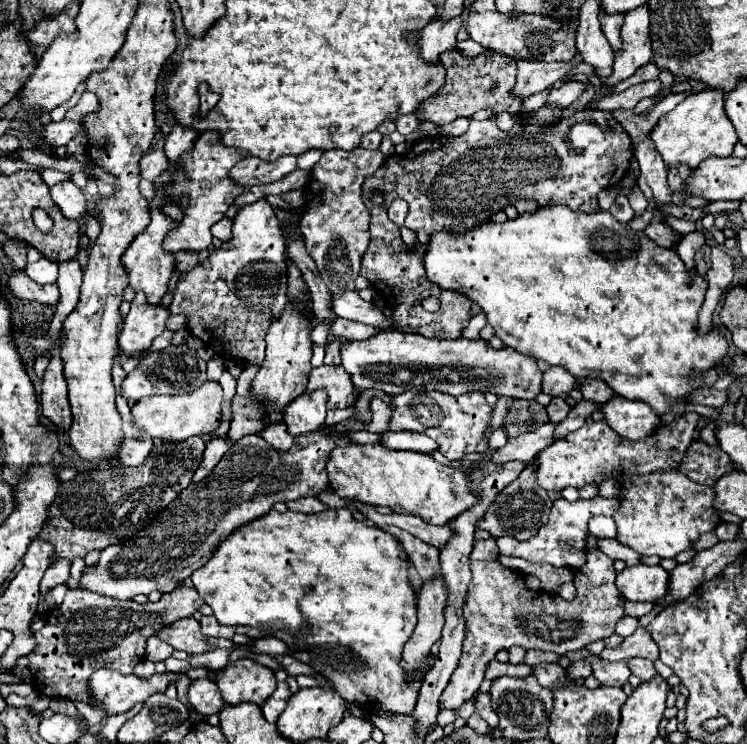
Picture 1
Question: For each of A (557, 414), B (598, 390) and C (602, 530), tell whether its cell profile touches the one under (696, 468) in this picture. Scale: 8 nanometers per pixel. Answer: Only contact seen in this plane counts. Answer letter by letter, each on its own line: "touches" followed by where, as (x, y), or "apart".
A: apart
B: apart
C: apart

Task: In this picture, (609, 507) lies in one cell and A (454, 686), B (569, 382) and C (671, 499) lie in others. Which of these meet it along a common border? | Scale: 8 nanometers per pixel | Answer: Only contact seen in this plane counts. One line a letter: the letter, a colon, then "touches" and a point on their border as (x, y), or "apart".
A: touches (584, 562)
B: apart
C: touches (618, 508)

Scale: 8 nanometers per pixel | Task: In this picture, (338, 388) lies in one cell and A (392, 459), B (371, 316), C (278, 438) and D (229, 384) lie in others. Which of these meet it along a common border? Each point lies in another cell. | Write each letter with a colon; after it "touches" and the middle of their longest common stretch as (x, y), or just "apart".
A: apart
B: apart
C: apart
D: apart

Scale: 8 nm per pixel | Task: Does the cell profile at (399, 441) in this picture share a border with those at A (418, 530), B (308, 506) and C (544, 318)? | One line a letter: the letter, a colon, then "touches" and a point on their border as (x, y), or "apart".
A: apart
B: apart
C: apart

